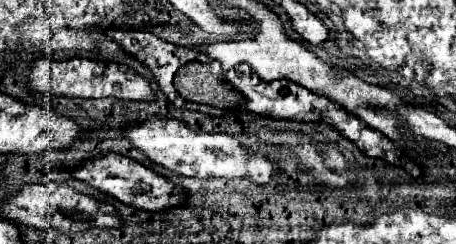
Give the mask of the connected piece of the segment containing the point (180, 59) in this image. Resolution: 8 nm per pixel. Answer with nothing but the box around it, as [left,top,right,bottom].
[108,30,206,114]

